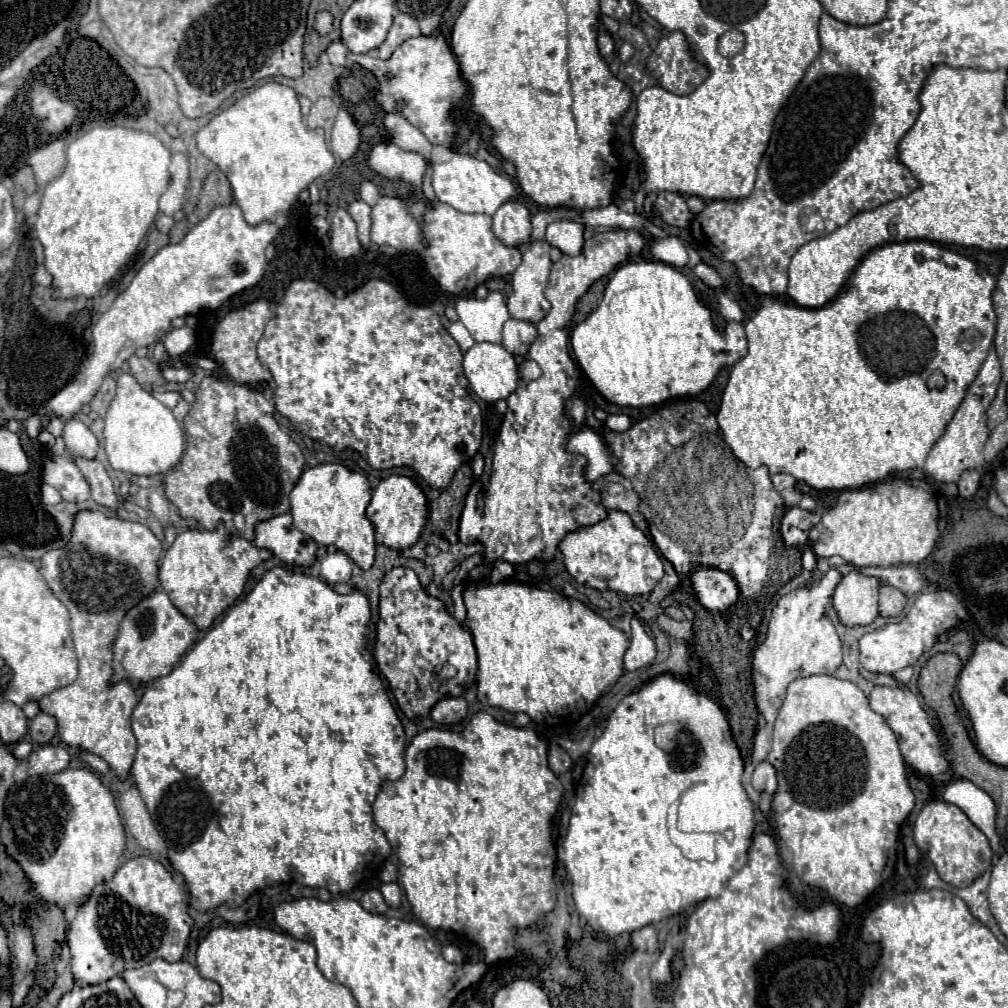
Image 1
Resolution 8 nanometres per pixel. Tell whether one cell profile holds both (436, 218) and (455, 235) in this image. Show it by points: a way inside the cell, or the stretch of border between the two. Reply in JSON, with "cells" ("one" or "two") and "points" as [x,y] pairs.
{"cells":"one","points":[[447,231]]}

